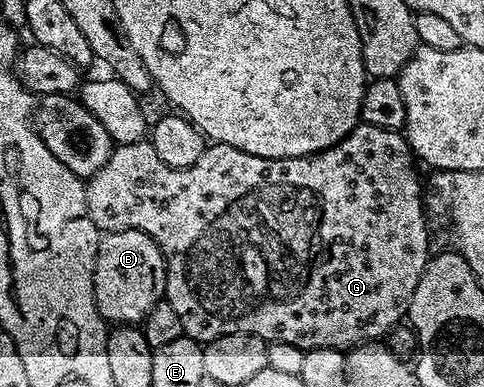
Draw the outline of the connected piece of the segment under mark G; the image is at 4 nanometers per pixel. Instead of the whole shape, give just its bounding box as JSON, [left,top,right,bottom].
[86,122,427,349]

